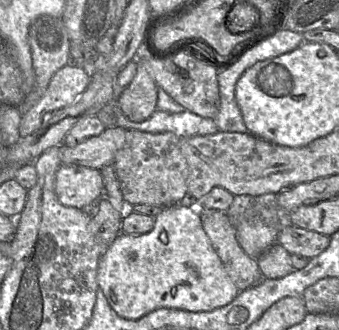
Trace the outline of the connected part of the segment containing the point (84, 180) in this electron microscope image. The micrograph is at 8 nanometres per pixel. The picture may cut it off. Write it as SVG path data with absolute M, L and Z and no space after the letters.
M61 165L55 177L55 193L65 206L90 209L105 195L99 169L78 165Z

